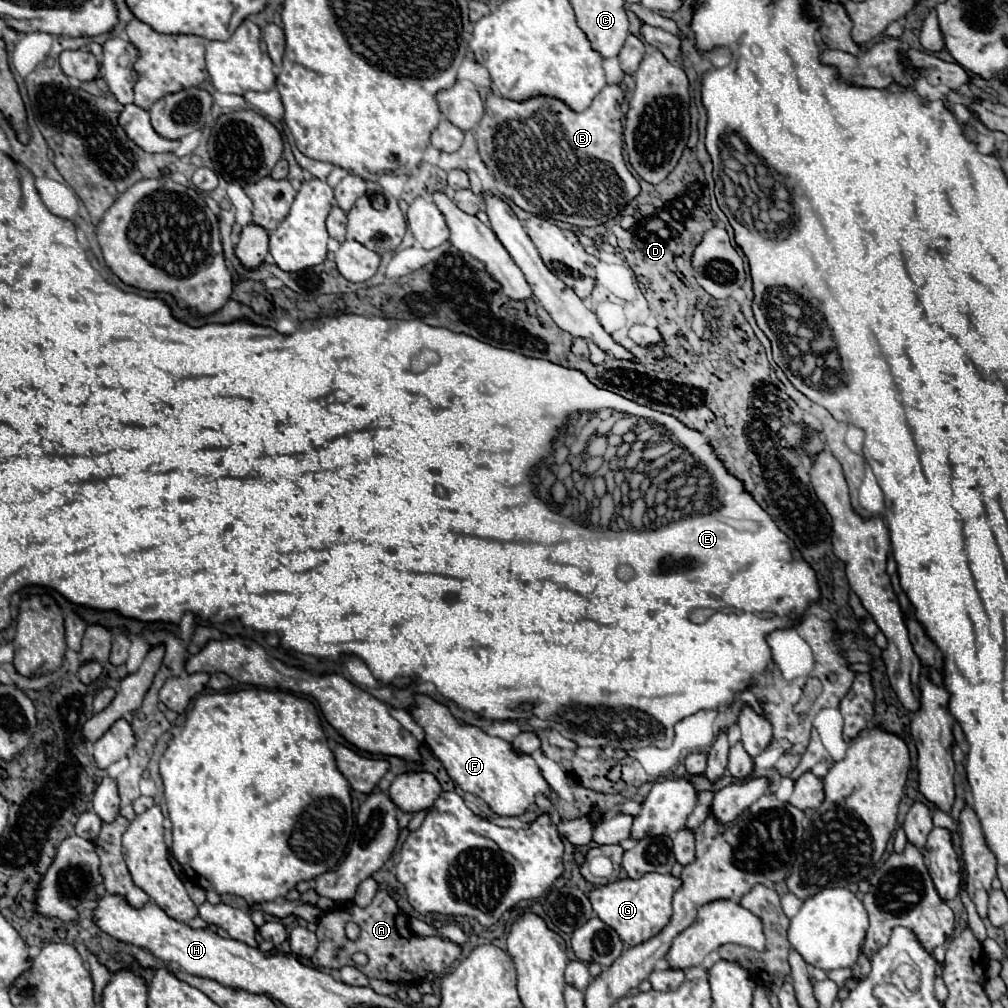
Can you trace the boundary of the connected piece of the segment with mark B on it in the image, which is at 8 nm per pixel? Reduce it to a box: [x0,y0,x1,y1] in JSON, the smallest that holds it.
[475,84,641,226]

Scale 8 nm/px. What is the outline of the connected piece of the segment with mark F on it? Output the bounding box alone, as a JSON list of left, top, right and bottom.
[411,694,551,816]

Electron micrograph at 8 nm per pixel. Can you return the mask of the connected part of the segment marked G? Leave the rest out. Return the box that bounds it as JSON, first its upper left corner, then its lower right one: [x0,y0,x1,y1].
[589,874,681,944]

